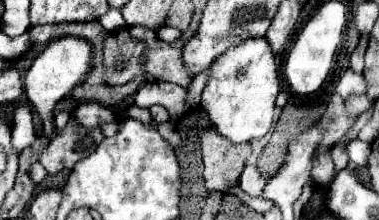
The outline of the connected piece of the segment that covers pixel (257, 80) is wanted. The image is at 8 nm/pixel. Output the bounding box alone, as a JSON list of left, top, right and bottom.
[199,37,281,143]

